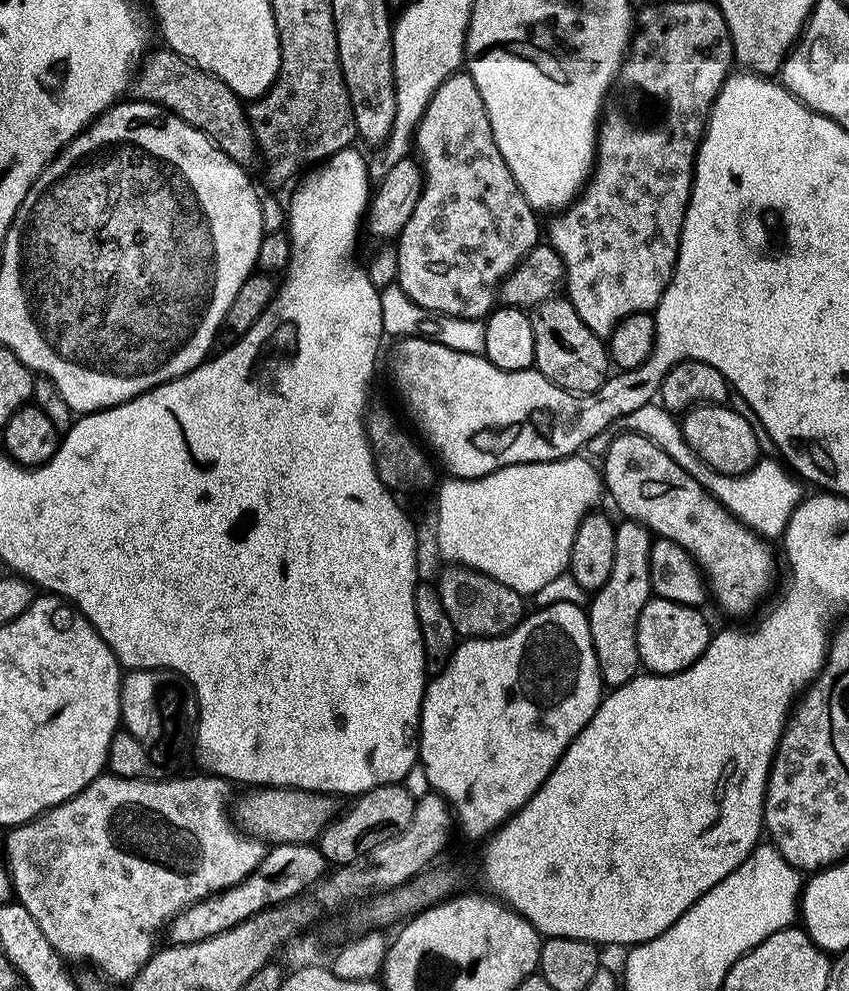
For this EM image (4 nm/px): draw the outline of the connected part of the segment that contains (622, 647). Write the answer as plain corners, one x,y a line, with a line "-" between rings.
625,519
616,524
614,566
610,570
610,578
606,578
606,586
597,590
591,597
592,605
586,608
600,676
609,689
621,688
642,672
638,654
638,614
642,614
642,606
646,606
646,602
654,596
650,582
653,539
650,529
636,520

